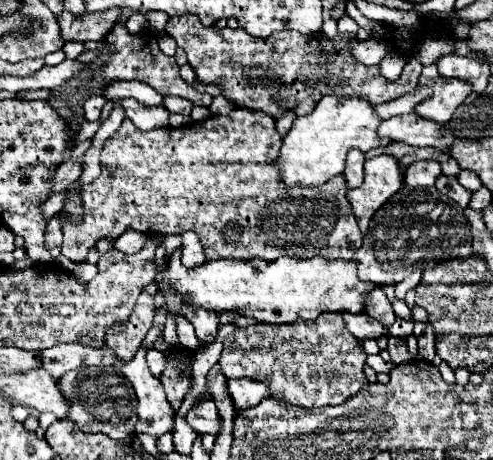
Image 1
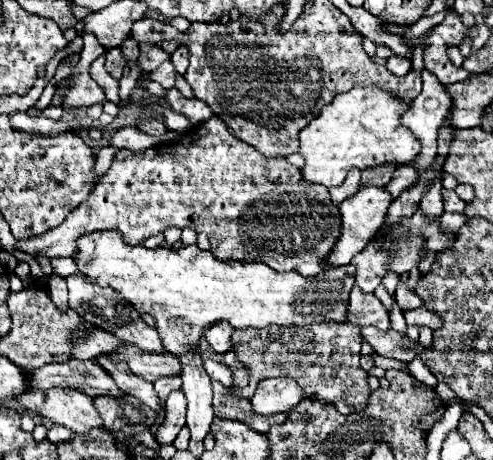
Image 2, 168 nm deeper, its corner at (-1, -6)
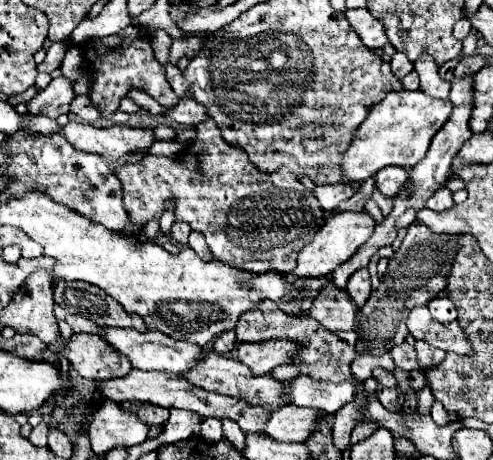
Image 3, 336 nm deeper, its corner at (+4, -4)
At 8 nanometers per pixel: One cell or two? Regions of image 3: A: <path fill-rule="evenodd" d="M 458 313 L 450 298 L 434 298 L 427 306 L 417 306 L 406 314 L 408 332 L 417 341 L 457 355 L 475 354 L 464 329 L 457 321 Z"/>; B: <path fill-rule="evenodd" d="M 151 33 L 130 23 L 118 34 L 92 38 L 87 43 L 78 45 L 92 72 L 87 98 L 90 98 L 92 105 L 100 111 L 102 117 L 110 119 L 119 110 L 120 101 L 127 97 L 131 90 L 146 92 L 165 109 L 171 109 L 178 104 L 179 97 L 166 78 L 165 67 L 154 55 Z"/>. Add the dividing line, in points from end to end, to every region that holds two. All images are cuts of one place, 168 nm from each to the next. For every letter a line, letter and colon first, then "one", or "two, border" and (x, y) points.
A: two, border (427, 306), (429, 313), (438, 321), (456, 320)
B: one

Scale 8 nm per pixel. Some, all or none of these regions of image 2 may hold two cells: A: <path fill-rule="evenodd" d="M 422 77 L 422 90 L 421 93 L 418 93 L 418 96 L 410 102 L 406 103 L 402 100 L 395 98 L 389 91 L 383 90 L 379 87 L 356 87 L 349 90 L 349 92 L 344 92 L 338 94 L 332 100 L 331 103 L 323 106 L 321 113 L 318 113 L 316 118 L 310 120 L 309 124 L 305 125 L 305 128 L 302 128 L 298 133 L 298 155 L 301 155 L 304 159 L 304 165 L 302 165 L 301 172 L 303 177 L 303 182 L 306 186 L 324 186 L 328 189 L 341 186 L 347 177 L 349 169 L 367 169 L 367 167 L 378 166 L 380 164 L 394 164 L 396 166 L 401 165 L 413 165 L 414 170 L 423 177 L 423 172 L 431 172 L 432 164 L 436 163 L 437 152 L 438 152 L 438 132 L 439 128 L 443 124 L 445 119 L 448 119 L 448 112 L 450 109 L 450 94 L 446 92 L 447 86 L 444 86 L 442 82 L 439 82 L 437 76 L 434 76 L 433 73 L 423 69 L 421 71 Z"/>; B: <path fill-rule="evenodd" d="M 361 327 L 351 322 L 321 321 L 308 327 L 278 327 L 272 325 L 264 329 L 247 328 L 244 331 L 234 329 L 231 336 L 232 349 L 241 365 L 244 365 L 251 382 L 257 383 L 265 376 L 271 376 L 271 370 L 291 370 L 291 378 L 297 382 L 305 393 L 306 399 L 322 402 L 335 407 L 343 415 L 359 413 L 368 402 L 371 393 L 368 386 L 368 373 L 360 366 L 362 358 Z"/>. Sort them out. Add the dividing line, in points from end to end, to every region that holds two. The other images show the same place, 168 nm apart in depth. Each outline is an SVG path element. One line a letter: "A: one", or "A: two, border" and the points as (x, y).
A: two, border (410, 103), (399, 117), (399, 121), (413, 134), (419, 144), (419, 151), (410, 164)
B: one

